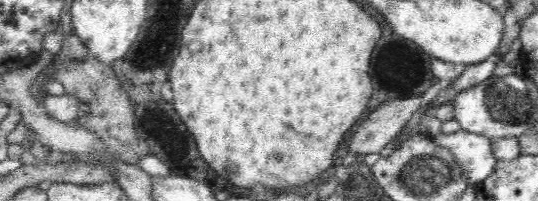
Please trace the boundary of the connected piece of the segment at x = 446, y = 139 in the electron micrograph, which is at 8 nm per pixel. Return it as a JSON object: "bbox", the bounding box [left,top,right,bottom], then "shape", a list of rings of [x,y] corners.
{"bbox":[431,129,499,185],"shape":[[[462,129],[453,134],[441,132],[431,136],[431,141],[439,150],[446,150],[451,154],[468,185],[484,181],[490,173],[494,173],[496,162],[499,161],[493,153],[493,140],[464,132]]]}

